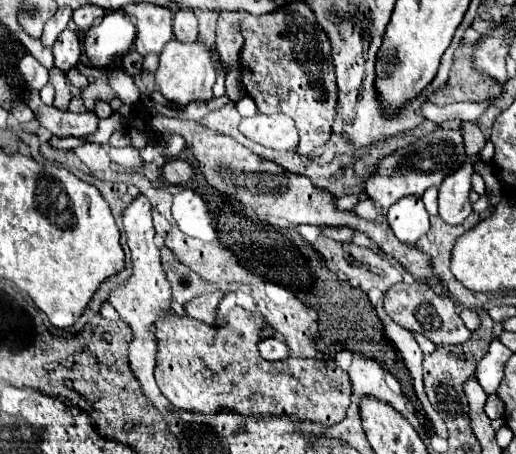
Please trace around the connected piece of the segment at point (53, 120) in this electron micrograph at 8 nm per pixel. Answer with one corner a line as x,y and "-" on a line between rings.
30,90
28,94
30,94
28,106
36,114
36,120
40,122
40,126
50,130
54,136
78,136
80,138
80,136
88,136
88,134
96,132
96,128
98,128
98,116
96,114
62,112
54,106
46,106
40,100
38,90

